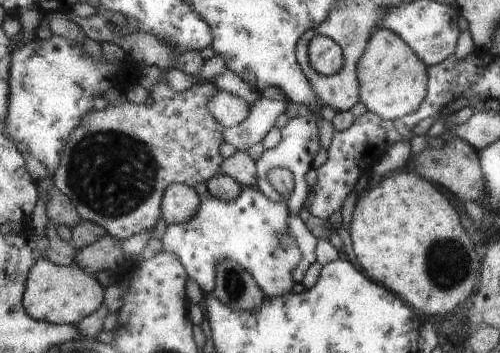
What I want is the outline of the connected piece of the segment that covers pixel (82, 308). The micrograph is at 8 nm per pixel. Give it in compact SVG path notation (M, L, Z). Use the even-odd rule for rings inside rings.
M45 258L31 269L23 303L31 317L52 324L73 324L94 314L105 301L105 287L96 278L87 275L78 265L63 266Z

